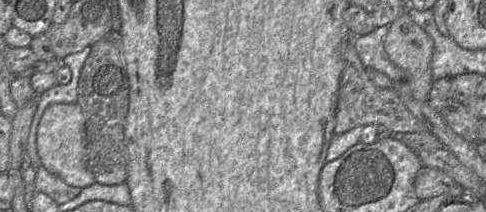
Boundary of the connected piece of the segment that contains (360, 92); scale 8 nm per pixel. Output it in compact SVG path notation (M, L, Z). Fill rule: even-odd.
M348 33L341 42L343 68L339 82L336 122L333 133L341 134L356 126L369 124L384 125L393 136L398 137L404 133L427 131L424 124L407 109L394 89L379 88L370 81L355 50L354 37L356 36Z

